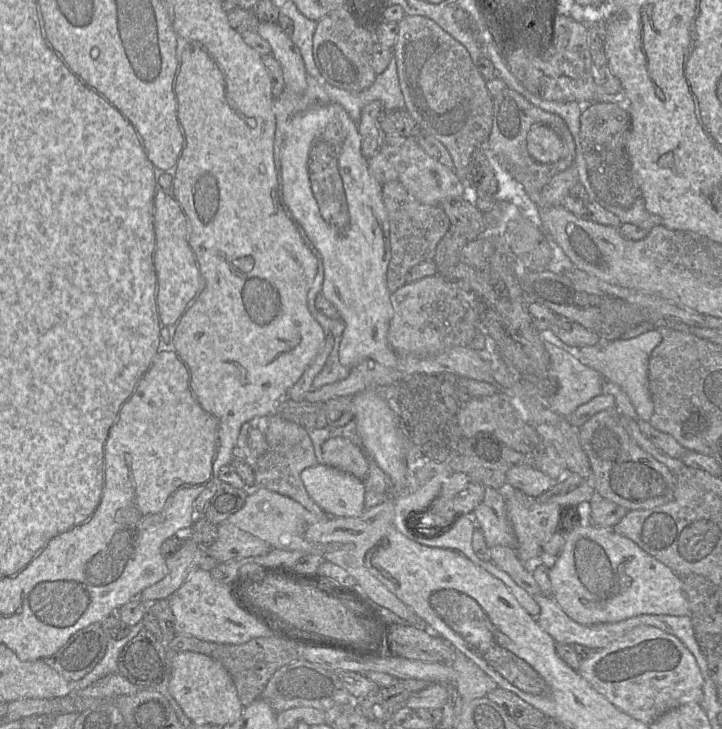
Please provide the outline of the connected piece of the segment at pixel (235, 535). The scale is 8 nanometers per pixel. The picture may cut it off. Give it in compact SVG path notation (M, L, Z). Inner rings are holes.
M227 520L217 525L217 532L217 539L205 550L218 562L260 556L272 549L266 541L241 530Z

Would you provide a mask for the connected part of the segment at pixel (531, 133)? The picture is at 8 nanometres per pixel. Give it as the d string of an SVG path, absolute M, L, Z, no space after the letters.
M533 124L528 131L526 140L529 154L538 162L557 162L563 156L562 140L548 126Z

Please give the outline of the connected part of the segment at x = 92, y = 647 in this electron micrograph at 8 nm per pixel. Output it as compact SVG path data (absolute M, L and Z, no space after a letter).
M101 623L89 626L74 633L53 655L42 659L69 682L81 680L103 659L109 638Z

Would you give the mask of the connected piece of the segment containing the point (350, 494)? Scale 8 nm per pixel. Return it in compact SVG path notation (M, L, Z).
M317 463L301 472L309 496L329 515L358 517L365 510L365 485L349 473Z

